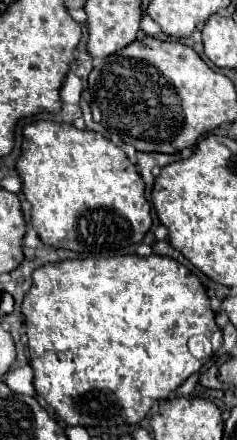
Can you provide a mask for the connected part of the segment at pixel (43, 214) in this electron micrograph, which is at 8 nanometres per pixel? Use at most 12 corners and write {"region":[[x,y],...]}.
{"region":[[24,126],[16,164],[44,244],[112,254],[152,226],[124,150]]}

